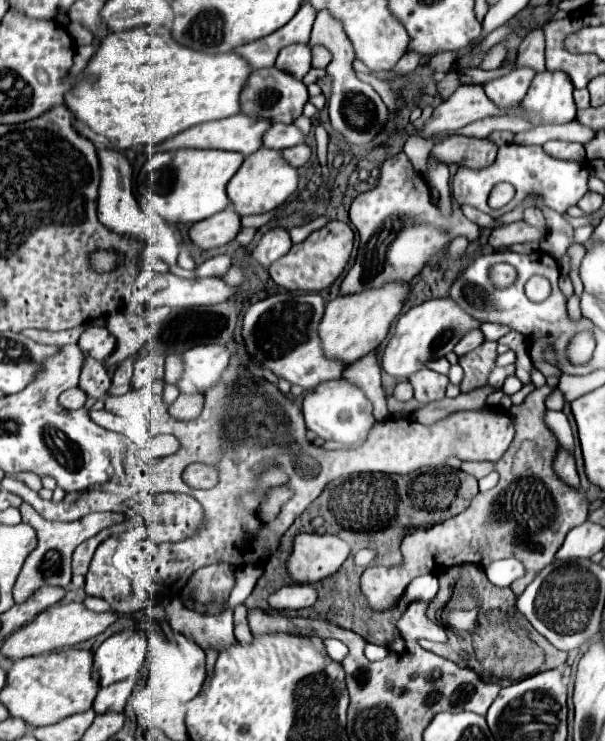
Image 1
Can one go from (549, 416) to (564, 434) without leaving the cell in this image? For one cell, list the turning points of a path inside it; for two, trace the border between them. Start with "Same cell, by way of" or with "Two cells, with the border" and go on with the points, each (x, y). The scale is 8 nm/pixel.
Same cell, by way of (558, 425)

